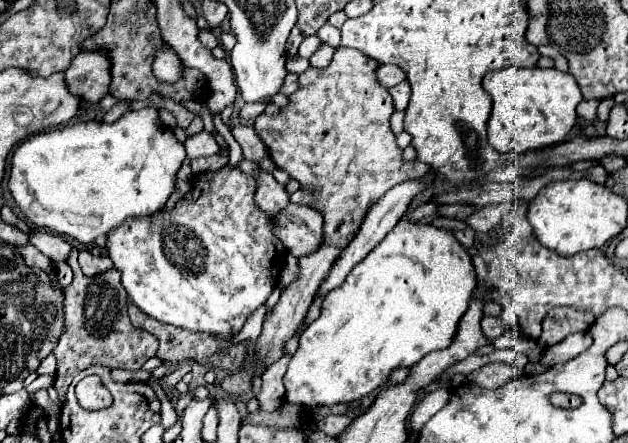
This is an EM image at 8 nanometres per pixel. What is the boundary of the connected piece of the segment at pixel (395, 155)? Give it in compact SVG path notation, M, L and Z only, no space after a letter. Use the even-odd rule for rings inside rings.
M337 47L331 63L325 69L309 67L305 73L299 75L299 89L293 95L289 95L289 103L281 107L277 115L257 117L255 121L255 131L259 139L267 145L275 165L279 169L285 169L293 179L297 179L301 183L301 189L317 191L315 209L323 215L323 225L325 225L321 247L311 255L299 257L297 279L285 287L279 303L265 317L263 331L257 339L257 349L255 349L257 361L263 361L265 367L273 365L281 357L281 343L285 343L285 339L289 339L289 335L293 335L297 325L305 319L317 287L329 273L329 267L333 267L337 255L353 241L353 237L361 229L367 211L395 185L411 179L423 179L431 169L429 165L419 163L419 171L415 171L413 163L401 161L401 149L397 147L395 135L389 129L389 117L393 115L391 95L387 87L377 83L375 77L377 67L379 65L373 59L361 55L361 51Z

